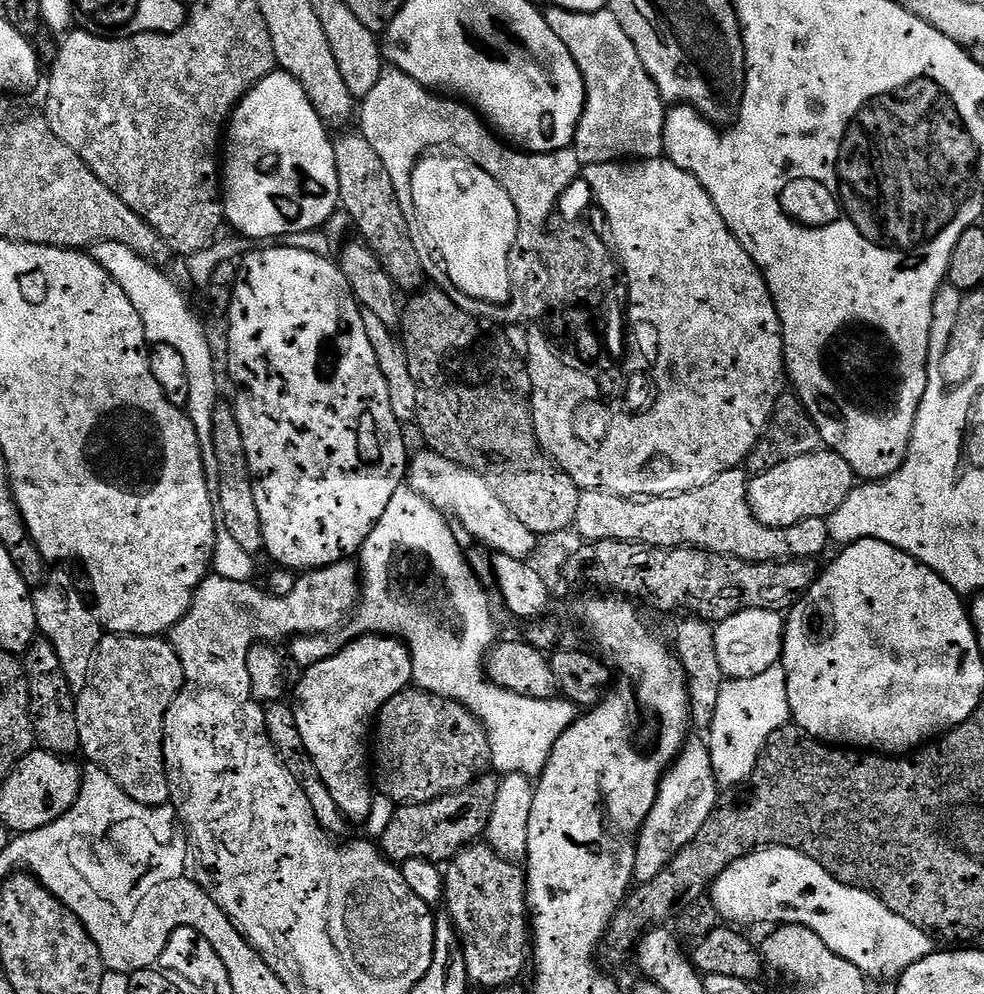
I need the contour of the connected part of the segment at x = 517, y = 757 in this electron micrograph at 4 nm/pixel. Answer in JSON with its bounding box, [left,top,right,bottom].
[347,486,578,778]

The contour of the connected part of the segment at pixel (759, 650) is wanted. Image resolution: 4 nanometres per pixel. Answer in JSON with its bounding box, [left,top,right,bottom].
[715,610,784,680]

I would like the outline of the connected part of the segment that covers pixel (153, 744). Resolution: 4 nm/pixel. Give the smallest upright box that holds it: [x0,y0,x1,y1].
[76,634,183,808]

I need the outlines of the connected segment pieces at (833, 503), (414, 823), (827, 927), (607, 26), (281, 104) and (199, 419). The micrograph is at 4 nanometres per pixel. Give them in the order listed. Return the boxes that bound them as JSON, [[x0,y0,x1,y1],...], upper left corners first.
[[748,450,857,526],[378,774,500,862],[710,848,934,978],[544,7,666,165],[222,70,340,242],[90,240,218,449]]

